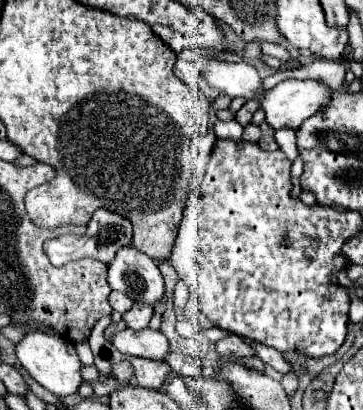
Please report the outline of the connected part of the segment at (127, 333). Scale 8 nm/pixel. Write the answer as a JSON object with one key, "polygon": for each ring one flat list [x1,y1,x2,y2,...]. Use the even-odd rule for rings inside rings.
{"polygon":[[122,330,112,338,114,346,128,354,128,356,140,356,140,358,150,358,150,360,160,360,166,362,166,356,170,352,168,338,160,330]]}

